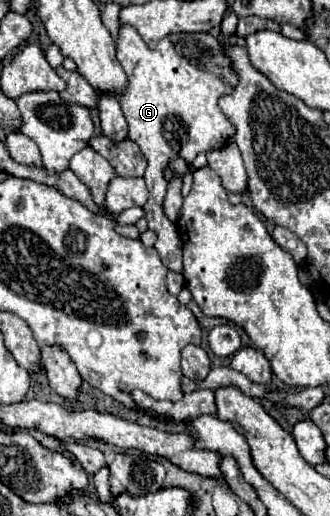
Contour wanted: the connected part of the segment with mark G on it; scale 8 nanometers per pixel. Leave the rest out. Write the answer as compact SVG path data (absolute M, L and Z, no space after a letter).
M120 26L116 46L118 62L128 76L126 92L118 96L128 120L128 138L138 144L148 160L144 180L150 198L142 210L148 228L158 234L154 248L158 250L160 260L166 268L182 272L182 240L176 226L162 212L162 200L166 196L164 172L174 158L182 156L192 162L198 152L222 148L222 144L234 136L234 124L220 110L218 98L236 88L238 74L232 68L232 60L226 56L224 44L210 32L170 34L158 42L156 50L150 50L134 28Z

